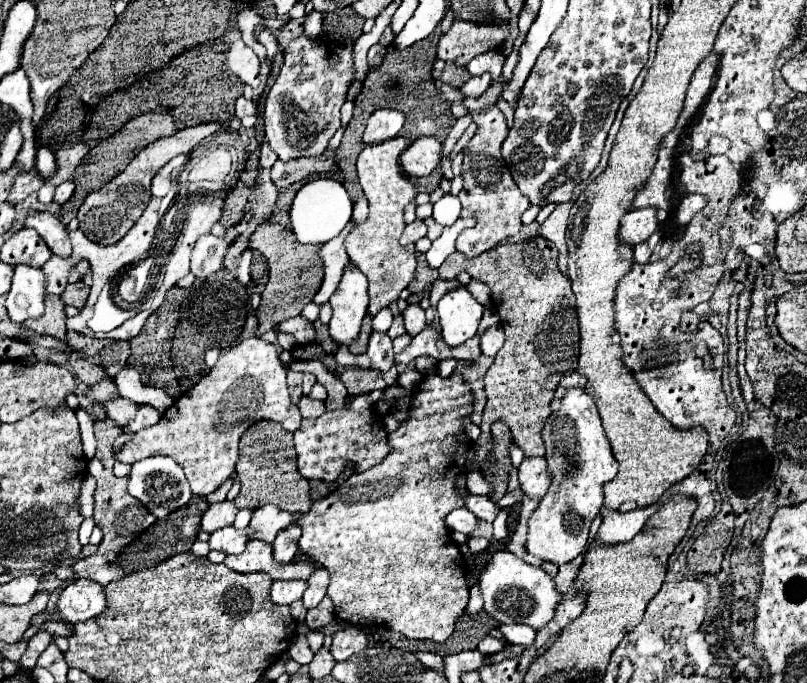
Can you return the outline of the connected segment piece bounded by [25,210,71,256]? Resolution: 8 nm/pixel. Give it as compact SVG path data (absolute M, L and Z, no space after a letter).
M29 212L25 218L25 228L33 228L49 246L53 254L69 256L71 254L71 242L65 234L65 226L57 220L57 216L49 212Z

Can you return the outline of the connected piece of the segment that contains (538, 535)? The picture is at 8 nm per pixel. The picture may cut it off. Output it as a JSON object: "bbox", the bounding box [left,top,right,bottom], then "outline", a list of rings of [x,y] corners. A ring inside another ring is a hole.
{"bbox":[525,388,619,564],"outline":[[[569,388],[569,392],[565,392],[559,410],[551,412],[545,420],[543,440],[547,450],[545,460],[553,482],[527,522],[529,532],[525,548],[541,560],[565,564],[585,550],[589,526],[603,506],[603,484],[617,476],[619,466],[603,432],[597,406],[583,388]],[[557,468],[565,470],[557,474]]]}

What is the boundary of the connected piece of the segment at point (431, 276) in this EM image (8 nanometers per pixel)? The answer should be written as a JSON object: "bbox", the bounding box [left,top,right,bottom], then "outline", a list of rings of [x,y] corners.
{"bbox":[407,252,439,294],"outline":[[[417,252],[417,270],[415,270],[413,282],[407,286],[409,292],[411,294],[417,294],[417,292],[423,292],[423,290],[429,290],[437,278],[439,278],[437,276],[437,270],[427,264],[425,254],[423,252]]]}

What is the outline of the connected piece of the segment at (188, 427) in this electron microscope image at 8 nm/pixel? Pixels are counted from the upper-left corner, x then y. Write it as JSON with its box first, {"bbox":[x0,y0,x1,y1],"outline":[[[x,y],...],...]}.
{"bbox":[114,336,301,496],"outline":[[[255,336],[221,354],[209,374],[175,400],[175,418],[171,408],[161,416],[157,426],[137,432],[114,453],[114,457],[119,462],[135,464],[157,454],[169,456],[185,470],[191,492],[195,496],[207,496],[231,478],[237,464],[237,444],[241,434],[261,420],[279,422],[285,430],[295,432],[301,424],[301,414],[289,398],[285,366],[277,356],[275,346]]]}

